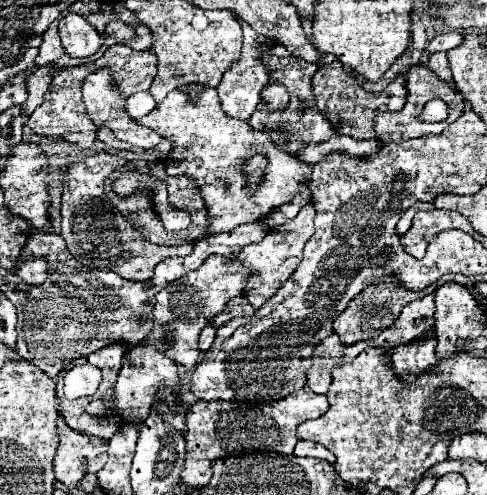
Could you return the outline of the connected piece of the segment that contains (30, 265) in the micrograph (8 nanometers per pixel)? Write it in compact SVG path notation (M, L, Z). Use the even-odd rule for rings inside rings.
M32 257L16 269L16 275L28 285L42 285L48 275L48 261L44 257Z

